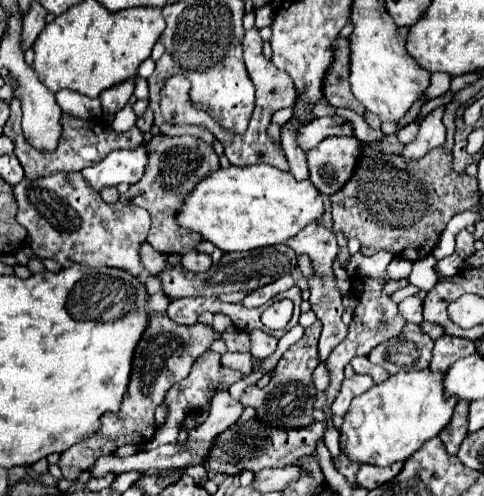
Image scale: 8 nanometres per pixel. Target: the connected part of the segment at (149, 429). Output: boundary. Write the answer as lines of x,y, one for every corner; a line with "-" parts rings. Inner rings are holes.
150,311
150,323
148,323
148,329
146,329
146,333
144,333
144,337
142,337
142,341
136,349
134,371
132,371
128,393
124,395
120,411
118,413
106,413
102,417
102,427
98,431
98,435
102,439
80,441
60,455
58,467
62,469
64,479
76,479
84,469
90,469
96,463
98,457
112,455
118,447
122,447
126,443
146,445
156,433
154,411
164,401
168,389
174,383
182,381
190,373
192,363
204,351
208,351
210,345
218,339
222,339
228,345
228,351
248,351
250,349
248,333
240,333
240,331
218,333
218,331
214,331
212,325
204,325
204,323
176,325
170,317
164,317
160,313

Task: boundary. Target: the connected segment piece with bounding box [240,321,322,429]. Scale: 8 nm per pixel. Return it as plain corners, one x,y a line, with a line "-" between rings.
316,321
312,327
306,329
304,337
294,343
278,361
276,369
274,369
274,377
270,379
270,383
266,387
248,387
240,399
240,403
244,407
254,407
256,409
256,417
260,417
260,421
270,423
272,427
280,427
280,429
302,429
312,425
314,417
314,401
316,401
316,387
312,383
312,373
318,367
318,339
320,339
320,321

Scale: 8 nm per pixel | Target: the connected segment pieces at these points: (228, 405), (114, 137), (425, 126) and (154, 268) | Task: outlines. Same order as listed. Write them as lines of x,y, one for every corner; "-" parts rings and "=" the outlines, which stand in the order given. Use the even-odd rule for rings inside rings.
228,391
216,393
216,397
212,399
212,405
210,405
208,419
200,427
196,427
188,433
188,441
212,441
224,429
234,425
238,421
238,417
242,415
242,411
244,411
244,407
238,401
234,401
=
16,99
10,101
10,119
8,119
8,125
4,125
4,135
10,137
14,141
14,153
16,157
20,159
22,167
24,167
24,173
28,179
38,179
38,177
46,177
50,173
56,173
56,171
82,171
84,167
88,165
94,165
98,161
102,161
110,151
116,151
116,149
138,149
142,145
142,133
140,129
130,129
128,133
114,133
114,129
106,123
92,123
92,121
82,121
82,119
76,119
72,115
66,115
62,117
62,139
60,139
60,145
54,153
50,155
44,155
44,153
38,153
36,149
32,149
24,135
22,135
22,127
20,125
20,103
=
444,105
436,107
422,123
420,123
420,133
418,137
404,145
402,149
402,155
408,157
408,159
420,159
424,157
430,149
434,147
440,147
444,143
444,137
446,137
446,129
442,125
442,115
444,115
=
148,241
140,245
140,261
148,273
160,273
166,267
166,255
156,253
152,245
148,245

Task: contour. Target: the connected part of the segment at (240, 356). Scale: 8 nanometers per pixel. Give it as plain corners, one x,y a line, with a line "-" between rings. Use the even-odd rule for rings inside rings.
224,353
222,355
222,365
232,367
232,369
238,369
244,375
250,375
250,371
252,371
252,369
248,369
250,357
252,357
250,353

